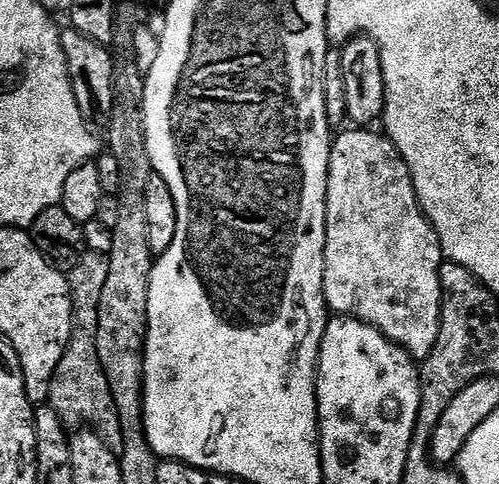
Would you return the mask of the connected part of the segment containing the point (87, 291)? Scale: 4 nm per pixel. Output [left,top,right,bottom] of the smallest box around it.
[48,253,122,449]

